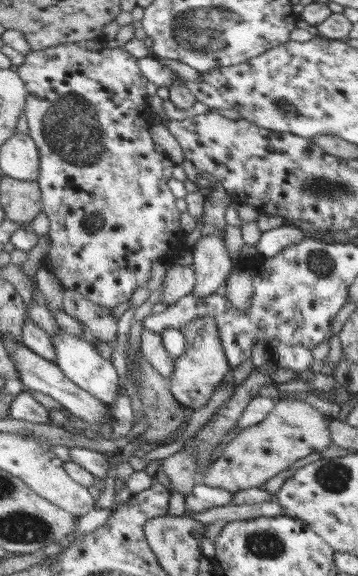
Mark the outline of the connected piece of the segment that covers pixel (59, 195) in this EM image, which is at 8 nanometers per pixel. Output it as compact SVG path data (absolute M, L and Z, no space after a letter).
M65 44L40 49L40 51L30 50L25 55L24 63L19 65L17 73L25 83L27 97L23 112L28 121L29 136L34 140L39 153L40 167L37 182L40 187L40 197L42 197L42 211L46 213L50 221L50 232L48 233L50 245L45 260L48 270L58 278L65 289L86 295L96 305L112 309L120 303L126 303L130 301L132 293L152 277L152 263L156 259L172 264L187 246L188 234L180 228L181 211L178 211L176 197L168 187L168 180L172 178L175 164L165 153L159 153L154 149L155 144L150 137L150 128L154 125L154 118L147 103L148 80L142 75L137 58L130 55L122 46L88 50L83 44Z

